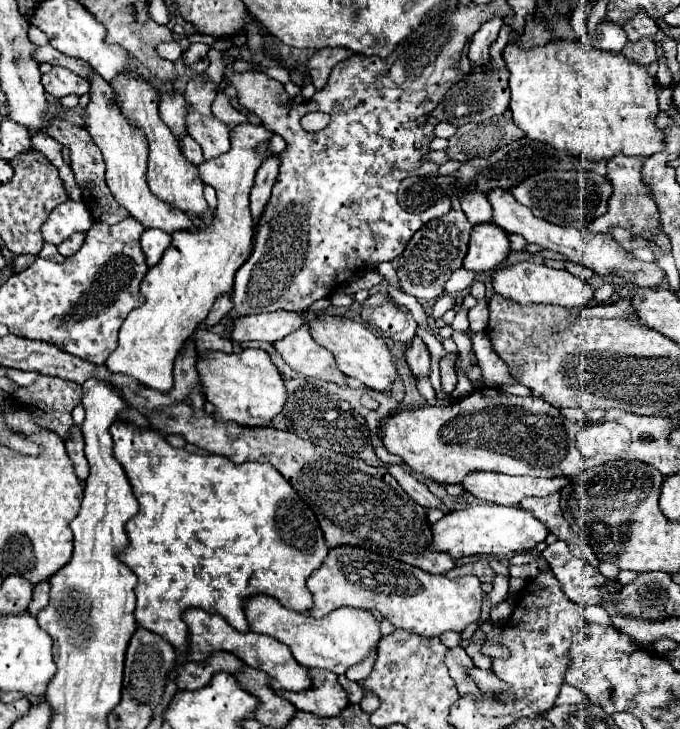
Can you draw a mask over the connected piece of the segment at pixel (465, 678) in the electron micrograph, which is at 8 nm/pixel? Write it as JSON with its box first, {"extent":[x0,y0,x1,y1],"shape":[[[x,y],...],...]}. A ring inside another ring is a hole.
{"extent":[445,646,479,696],"shape":[[[455,646],[455,648],[447,650],[445,664],[447,664],[449,674],[455,680],[457,690],[459,690],[461,696],[465,696],[465,694],[477,694],[479,692],[479,688],[475,686],[475,682],[467,674],[469,668],[473,666],[473,662],[471,662],[471,658],[467,656],[467,652],[461,646]]]}

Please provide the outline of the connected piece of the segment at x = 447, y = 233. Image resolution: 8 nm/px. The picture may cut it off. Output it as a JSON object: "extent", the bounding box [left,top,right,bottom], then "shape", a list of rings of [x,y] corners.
{"extent":[399,210,471,302],"shape":[[[449,210],[445,216],[429,220],[423,228],[415,232],[415,236],[409,240],[403,256],[399,256],[399,282],[403,292],[415,296],[421,302],[435,300],[443,294],[445,282],[449,276],[461,268],[463,258],[467,254],[469,246],[469,234],[471,234],[471,222],[463,214],[463,210]]]}

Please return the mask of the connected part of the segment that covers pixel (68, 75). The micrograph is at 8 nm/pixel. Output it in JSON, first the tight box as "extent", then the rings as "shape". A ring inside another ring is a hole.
{"extent":[41,66,89,98],"shape":[[[53,66],[51,72],[43,74],[41,84],[55,98],[63,98],[63,96],[69,96],[69,94],[83,96],[83,94],[89,92],[87,80],[83,80],[81,76],[75,76],[75,72],[61,68],[61,66]]]}

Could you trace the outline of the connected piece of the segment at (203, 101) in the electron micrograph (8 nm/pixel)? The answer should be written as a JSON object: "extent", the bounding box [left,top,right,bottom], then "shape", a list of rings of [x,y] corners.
{"extent":[183,74,229,160],"shape":[[[193,74],[183,96],[191,100],[191,138],[203,148],[205,160],[217,158],[229,150],[229,126],[211,114],[218,86],[207,74]]]}

